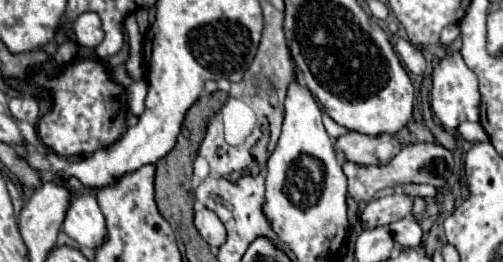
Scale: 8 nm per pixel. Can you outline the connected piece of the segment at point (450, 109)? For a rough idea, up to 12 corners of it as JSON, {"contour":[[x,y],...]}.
{"contour":[[455,52],[432,73],[443,128],[479,122],[478,79]]}

